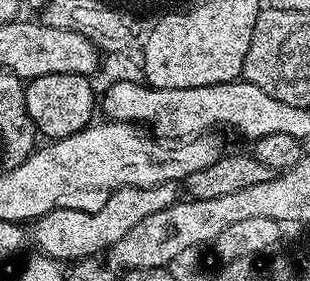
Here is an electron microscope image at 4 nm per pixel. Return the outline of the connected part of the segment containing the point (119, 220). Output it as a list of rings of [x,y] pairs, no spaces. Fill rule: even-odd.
[[[169,180],[157,184],[155,188],[144,186],[128,186],[116,190],[95,212],[84,210],[68,210],[57,208],[33,221],[34,240],[38,243],[37,251],[43,256],[51,256],[53,260],[73,262],[87,260],[90,256],[98,256],[109,250],[132,226],[140,226],[144,218],[152,218],[152,214],[160,214],[160,210],[168,210],[180,199],[180,188],[175,181]]]

